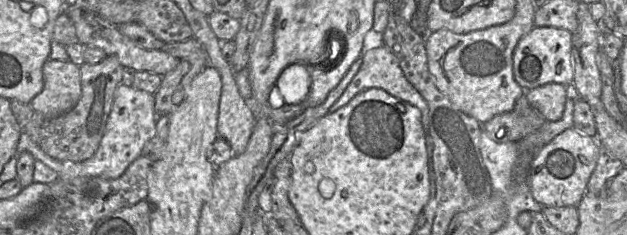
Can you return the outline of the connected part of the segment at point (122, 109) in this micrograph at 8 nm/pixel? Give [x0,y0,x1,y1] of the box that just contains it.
[17,82,157,180]

